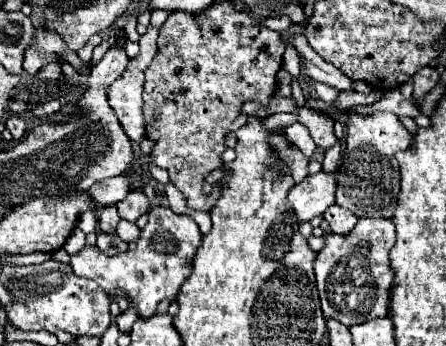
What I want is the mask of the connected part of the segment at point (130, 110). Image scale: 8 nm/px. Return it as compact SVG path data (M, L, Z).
M149 27L149 33L141 35L141 41L139 41L139 55L129 59L125 71L121 73L121 77L111 85L107 87L107 99L109 99L109 105L115 109L117 117L119 117L119 123L123 125L127 137L131 141L137 141L141 143L145 139L145 121L143 121L143 99L141 99L141 93L143 93L143 71L149 67L151 59L155 57L155 51L157 51L157 37L159 37L159 29L157 27Z

